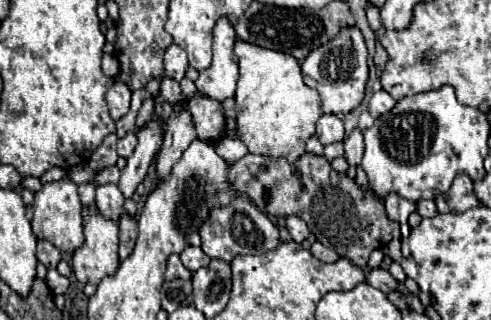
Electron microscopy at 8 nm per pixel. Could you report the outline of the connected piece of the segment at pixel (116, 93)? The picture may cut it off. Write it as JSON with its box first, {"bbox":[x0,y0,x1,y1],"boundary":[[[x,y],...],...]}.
{"bbox":[106,80,132,120],"boundary":[[[116,80],[108,88],[106,102],[108,102],[108,108],[110,108],[110,116],[114,120],[120,120],[124,114],[128,114],[128,110],[130,110],[130,96],[132,96],[132,92],[120,80]]]}

